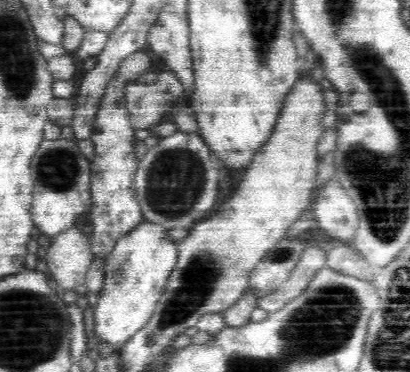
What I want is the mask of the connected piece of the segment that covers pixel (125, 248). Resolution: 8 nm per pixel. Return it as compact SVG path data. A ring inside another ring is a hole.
M153 219L140 220L132 230L120 236L106 254L105 283L93 311L96 332L91 338L93 342L102 340L119 346L148 322L177 265L178 240L170 238L171 230Z

